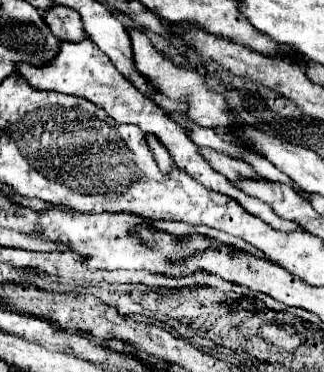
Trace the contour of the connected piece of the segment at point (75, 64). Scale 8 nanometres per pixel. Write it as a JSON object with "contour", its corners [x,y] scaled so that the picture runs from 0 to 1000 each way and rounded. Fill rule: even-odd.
{"contour":[[[259,105],[253,116],[185,116],[185,137],[173,142],[167,159],[154,159],[148,169],[111,180],[93,169],[49,169],[49,196],[80,212],[93,223],[93,234],[111,234],[117,245],[173,245],[173,250],[210,250],[210,255],[235,255],[235,261],[259,261],[272,272],[284,272],[290,282],[315,288],[358,331],[407,331],[420,341],[432,341],[451,358],[475,358],[494,384],[506,395],[519,395],[537,438],[580,460],[605,487],[630,492],[630,503],[654,508],[654,513],[679,513],[691,524],[710,524],[716,535],[728,535],[759,567],[772,567],[778,578],[796,578],[802,589],[815,589],[827,605],[864,616],[864,621],[901,621],[901,616],[926,616],[914,599],[889,594],[889,589],[864,589],[840,556],[827,556],[821,546],[809,546],[802,535],[784,535],[759,519],[747,519],[741,508],[728,508],[704,481],[691,481],[691,470],[667,465],[611,411],[611,395],[586,379],[586,368],[568,358],[568,347],[556,336],[543,336],[537,325],[525,325],[512,315],[512,304],[500,298],[494,282],[481,282],[463,261],[451,261],[444,250],[432,250],[401,212],[389,212],[383,202],[370,202],[370,191],[358,191],[358,180],[346,180],[346,164],[278,110]]]}

